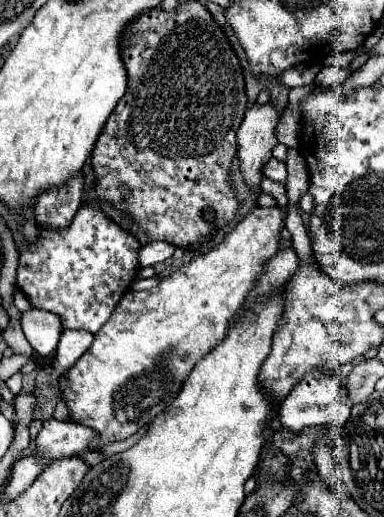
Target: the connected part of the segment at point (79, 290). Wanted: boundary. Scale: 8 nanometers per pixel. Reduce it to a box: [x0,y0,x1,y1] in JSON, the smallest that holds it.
[17,206,139,334]

